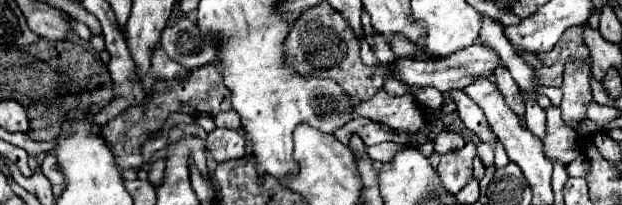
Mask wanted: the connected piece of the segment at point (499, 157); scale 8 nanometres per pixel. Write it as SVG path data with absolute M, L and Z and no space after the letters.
M494 137L492 145L494 145L494 169L498 169L500 165L506 165L510 159L508 159L508 155L506 155L506 151L504 151L504 147L502 147L498 137Z

